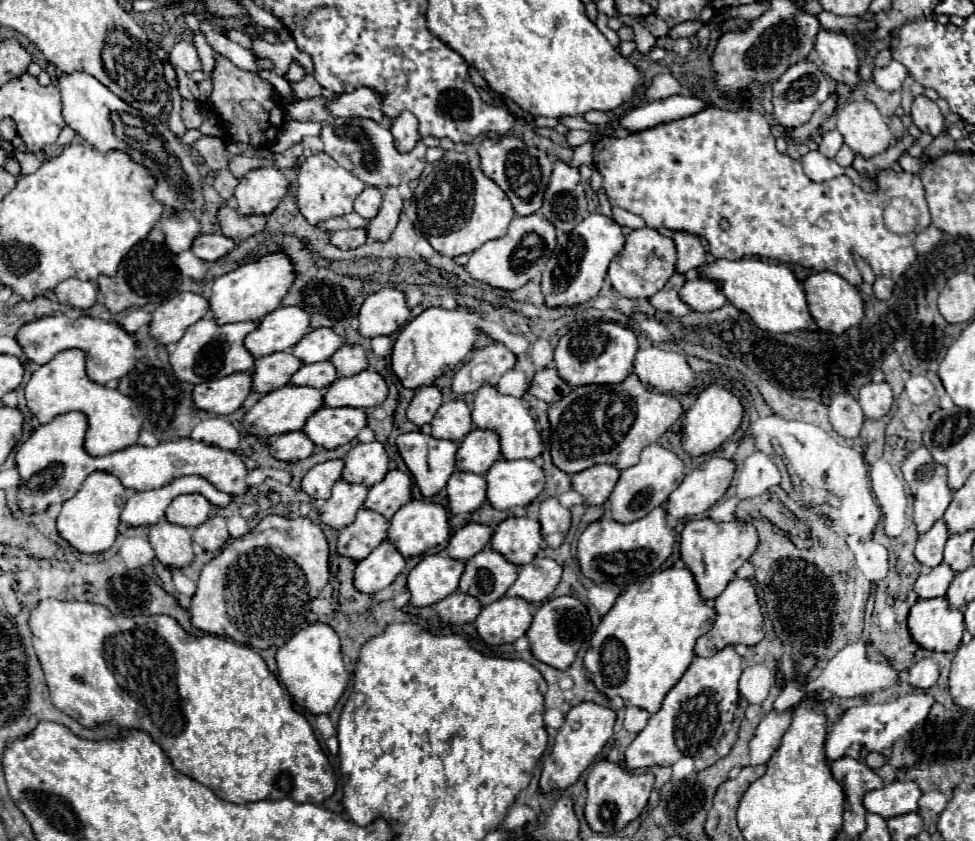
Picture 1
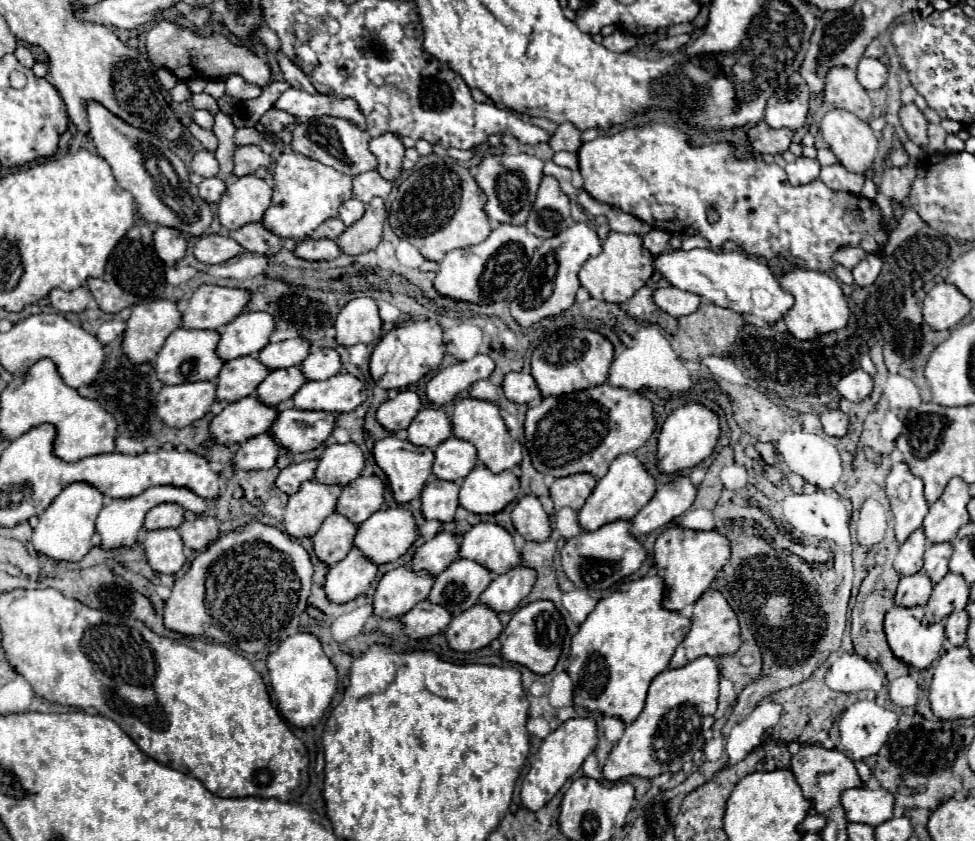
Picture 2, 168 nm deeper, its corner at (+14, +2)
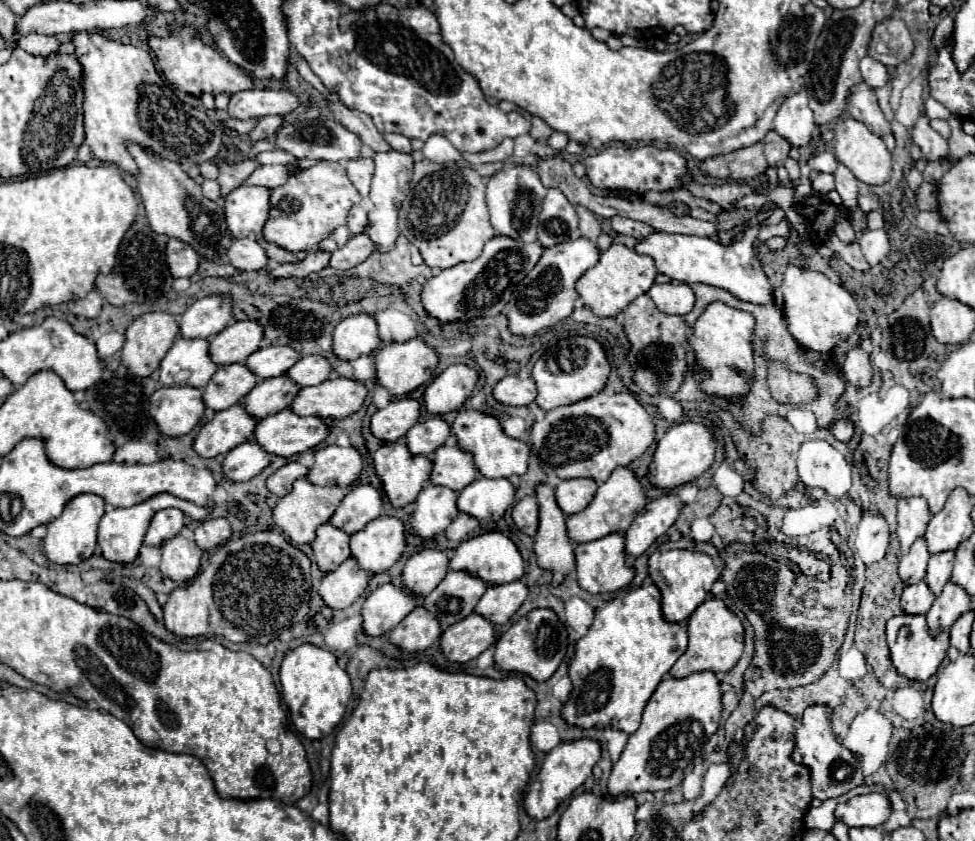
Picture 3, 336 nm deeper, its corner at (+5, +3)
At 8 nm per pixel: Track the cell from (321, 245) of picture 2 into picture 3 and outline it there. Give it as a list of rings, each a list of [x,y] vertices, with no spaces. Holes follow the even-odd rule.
[[[309,251],[307,253],[307,259],[293,265],[293,263],[283,263],[283,265],[277,265],[269,271],[271,277],[275,279],[283,279],[283,277],[307,277],[309,273],[317,273],[321,269],[325,269],[329,265],[329,253],[325,251]]]

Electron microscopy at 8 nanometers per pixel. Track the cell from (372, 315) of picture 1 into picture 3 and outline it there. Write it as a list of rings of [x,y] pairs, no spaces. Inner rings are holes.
[[[365,313],[343,319],[333,331],[331,349],[341,361],[353,361],[361,355],[371,355],[379,347],[381,339],[377,335],[377,323]]]

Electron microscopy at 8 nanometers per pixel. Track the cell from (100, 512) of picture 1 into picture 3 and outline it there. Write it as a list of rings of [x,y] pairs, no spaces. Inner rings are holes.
[[[97,495],[73,497],[65,505],[63,515],[47,525],[47,537],[43,539],[43,551],[45,551],[47,559],[51,563],[61,563],[61,565],[67,565],[67,563],[77,565],[77,563],[89,559],[97,545],[97,525],[99,525],[99,519],[103,517],[103,513],[105,513],[105,503],[101,497],[97,497]]]

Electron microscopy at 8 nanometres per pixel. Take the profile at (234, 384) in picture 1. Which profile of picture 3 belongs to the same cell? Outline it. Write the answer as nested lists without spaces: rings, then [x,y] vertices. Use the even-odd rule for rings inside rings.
[[[159,387],[149,399],[149,413],[167,437],[187,435],[203,417],[205,405],[195,387]]]

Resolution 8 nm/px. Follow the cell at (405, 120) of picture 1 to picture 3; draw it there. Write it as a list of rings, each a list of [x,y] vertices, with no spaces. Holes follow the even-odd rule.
[[[389,151],[389,153],[375,153],[375,175],[371,183],[371,193],[369,199],[373,203],[373,209],[369,211],[369,225],[367,225],[367,235],[375,243],[377,251],[387,253],[395,247],[395,241],[399,237],[399,227],[397,227],[397,213],[403,203],[403,199],[409,195],[409,183],[413,175],[413,159],[411,155],[399,153],[399,151]]]

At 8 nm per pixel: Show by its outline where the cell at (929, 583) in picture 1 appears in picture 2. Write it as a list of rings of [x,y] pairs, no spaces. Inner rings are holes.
[[[916,572],[912,576],[902,576],[896,590],[896,604],[900,606],[924,606],[932,592],[932,580],[926,572]]]

